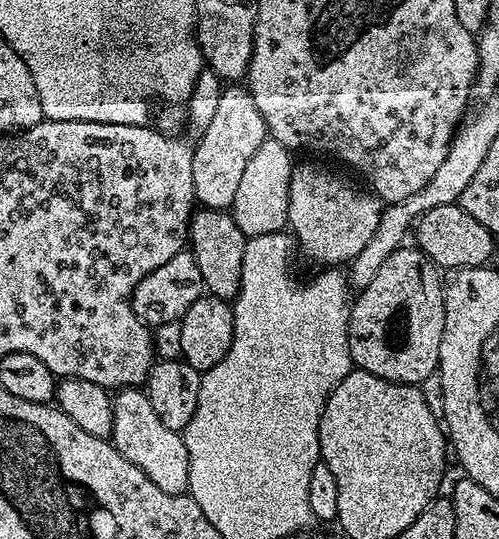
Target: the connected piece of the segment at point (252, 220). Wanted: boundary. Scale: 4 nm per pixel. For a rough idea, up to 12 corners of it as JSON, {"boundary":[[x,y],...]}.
{"boundary":[[268,138],[229,209],[243,235],[288,227],[292,153]]}

